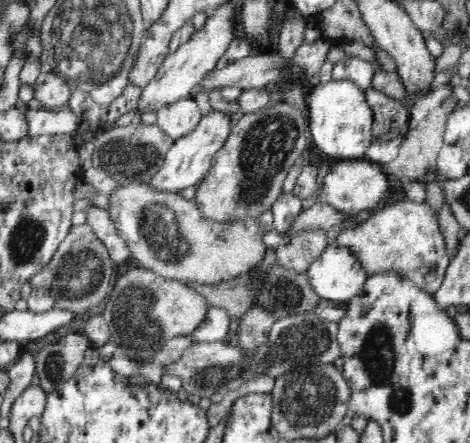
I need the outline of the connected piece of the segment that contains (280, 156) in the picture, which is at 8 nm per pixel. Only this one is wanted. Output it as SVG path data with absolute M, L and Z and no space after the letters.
M284 101L245 113L231 127L222 148L214 155L211 169L196 186L194 200L205 217L214 221L260 217L276 203L288 170L306 157L310 145L308 120L296 107Z

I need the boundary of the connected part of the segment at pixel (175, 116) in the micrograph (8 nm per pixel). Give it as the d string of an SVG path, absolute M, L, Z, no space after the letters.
M194 98L182 99L157 110L157 125L172 140L190 134L203 116Z

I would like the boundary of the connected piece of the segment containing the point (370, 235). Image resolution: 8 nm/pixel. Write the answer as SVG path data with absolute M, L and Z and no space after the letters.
M405 197L377 210L357 227L347 231L336 230L331 234L331 241L337 242L337 245L349 246L360 260L367 276L381 270L394 269L432 296L440 289L451 260L440 231L438 216L432 206L426 201L416 204Z

